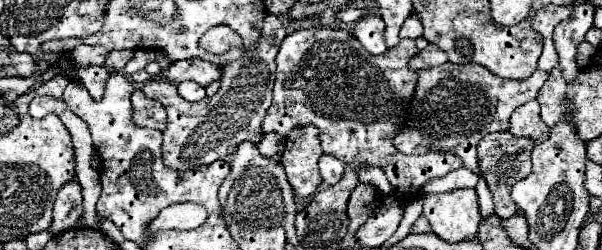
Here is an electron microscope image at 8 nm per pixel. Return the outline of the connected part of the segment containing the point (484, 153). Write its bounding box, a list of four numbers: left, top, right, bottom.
[478,131,534,219]

